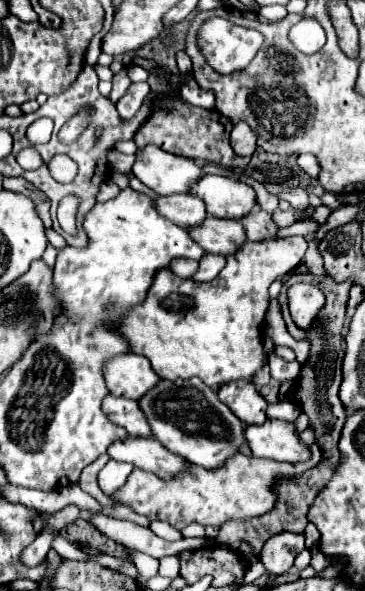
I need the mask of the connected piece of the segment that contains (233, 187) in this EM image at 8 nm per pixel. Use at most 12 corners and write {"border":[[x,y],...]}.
{"border":[[204,174],[196,194],[216,218],[240,220],[256,206],[248,184]]}

